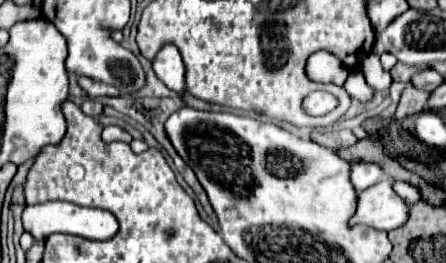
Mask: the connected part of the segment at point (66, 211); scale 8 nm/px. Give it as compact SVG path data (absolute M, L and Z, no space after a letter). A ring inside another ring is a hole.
M48 201L38 205L26 205L22 213L24 230L32 235L36 241L46 239L52 233L72 233L86 239L110 239L118 231L118 221L110 211L92 209L92 207L78 207L66 201Z

